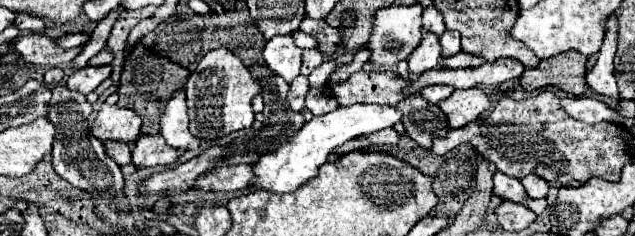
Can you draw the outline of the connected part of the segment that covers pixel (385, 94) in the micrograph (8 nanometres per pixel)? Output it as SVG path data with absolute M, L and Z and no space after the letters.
M359 70L347 82L329 86L329 90L341 106L351 106L357 102L395 106L405 98L401 88L401 76L395 72Z

